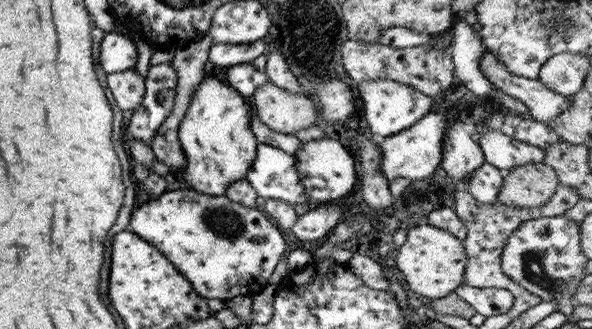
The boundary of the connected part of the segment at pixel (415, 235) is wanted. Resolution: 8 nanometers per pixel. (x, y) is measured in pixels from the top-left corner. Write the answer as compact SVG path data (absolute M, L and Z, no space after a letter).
M427 223L415 225L408 230L406 241L395 251L390 262L402 274L410 291L426 302L447 297L464 282L466 255L463 245L450 233Z

